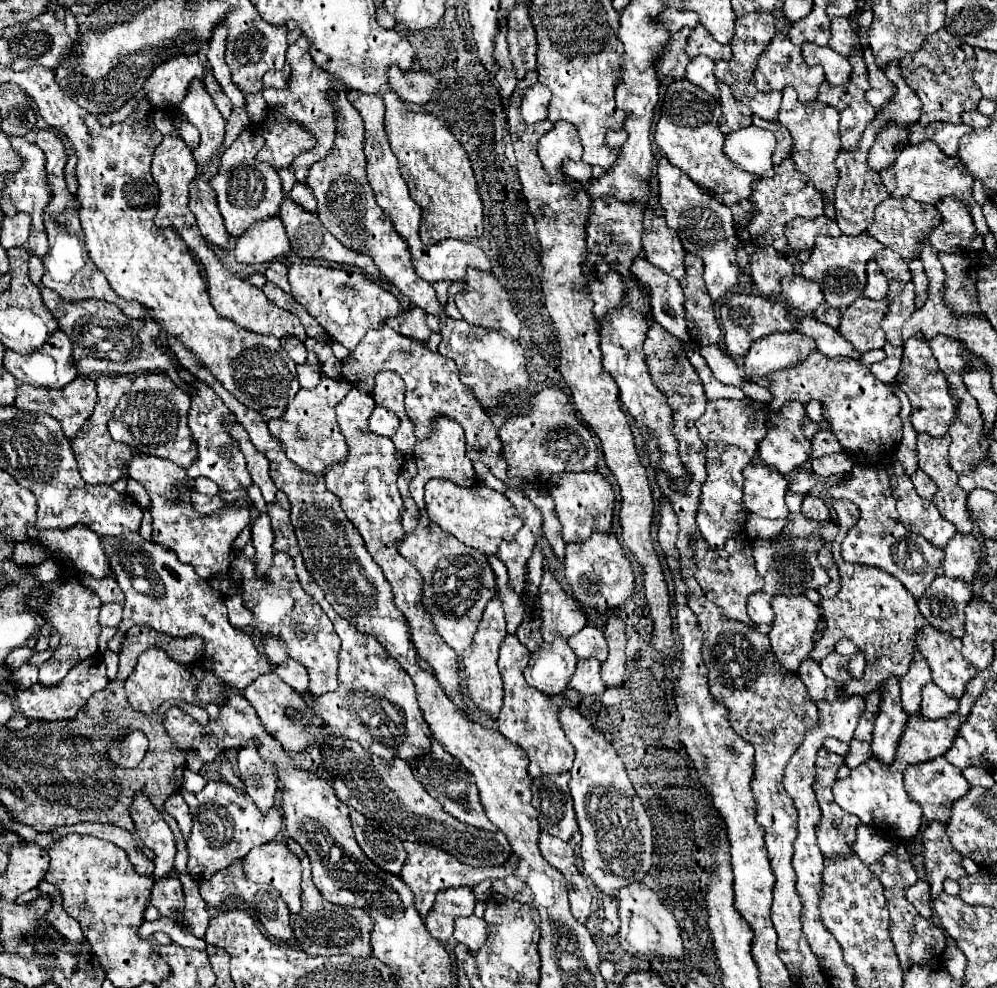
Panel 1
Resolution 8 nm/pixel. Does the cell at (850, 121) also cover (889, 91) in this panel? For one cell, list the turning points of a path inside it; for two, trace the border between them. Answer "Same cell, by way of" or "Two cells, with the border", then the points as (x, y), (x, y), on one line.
Two cells, with the border (862, 55), (867, 66), (870, 85), (869, 90), (866, 92), (865, 99), (875, 108), (877, 115)

